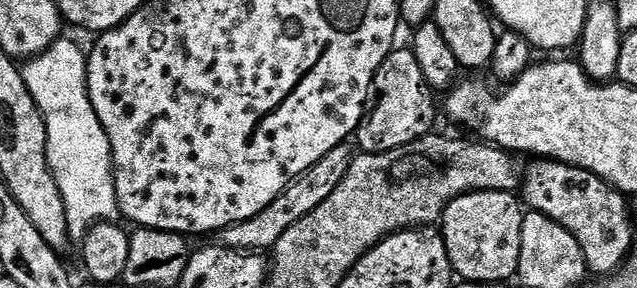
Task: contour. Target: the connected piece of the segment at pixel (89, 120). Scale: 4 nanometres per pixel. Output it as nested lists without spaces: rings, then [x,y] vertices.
[[[60,38],[39,56],[26,61],[21,71],[47,127],[47,164],[65,202],[67,231],[72,237],[83,238],[95,224],[114,221],[120,215],[115,174],[111,172],[109,138],[87,93],[84,49],[79,49],[71,40]]]

